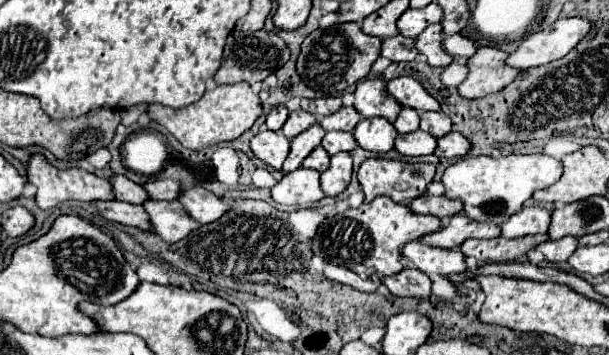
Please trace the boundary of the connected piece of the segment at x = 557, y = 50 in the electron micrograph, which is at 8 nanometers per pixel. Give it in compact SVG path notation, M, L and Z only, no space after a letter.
M562 18L544 30L530 32L508 56L508 64L528 70L566 56L592 28L588 18Z

